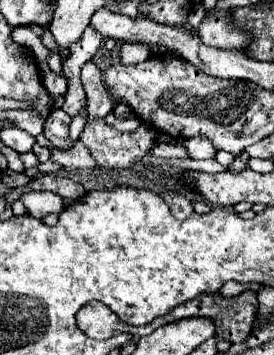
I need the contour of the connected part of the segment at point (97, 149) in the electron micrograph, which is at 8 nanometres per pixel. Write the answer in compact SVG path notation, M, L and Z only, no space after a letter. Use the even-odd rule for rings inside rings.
M104 118L90 120L80 140L90 148L94 160L102 168L134 168L156 146L158 132L148 124L140 124L134 132L120 132L106 124Z

